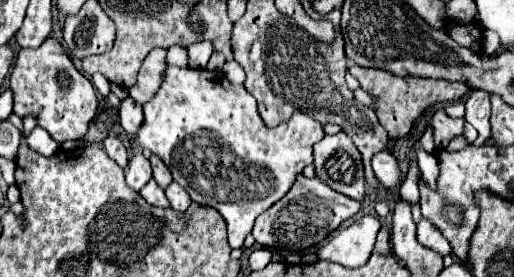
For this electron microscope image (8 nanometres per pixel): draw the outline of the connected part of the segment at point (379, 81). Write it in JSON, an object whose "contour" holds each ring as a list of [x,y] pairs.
{"contour":[[[351,65],[349,71],[359,81],[361,89],[365,89],[369,95],[373,95],[377,99],[377,103],[379,103],[379,109],[375,109],[377,117],[379,117],[381,125],[387,129],[389,137],[393,137],[393,139],[405,137],[411,131],[415,119],[419,119],[427,107],[431,107],[435,103],[443,103],[443,101],[457,101],[463,95],[471,93],[471,89],[467,85],[449,83],[449,81],[443,81],[443,79],[397,77],[397,75],[391,75],[387,71],[365,69],[365,67],[359,67],[359,65]]]}

